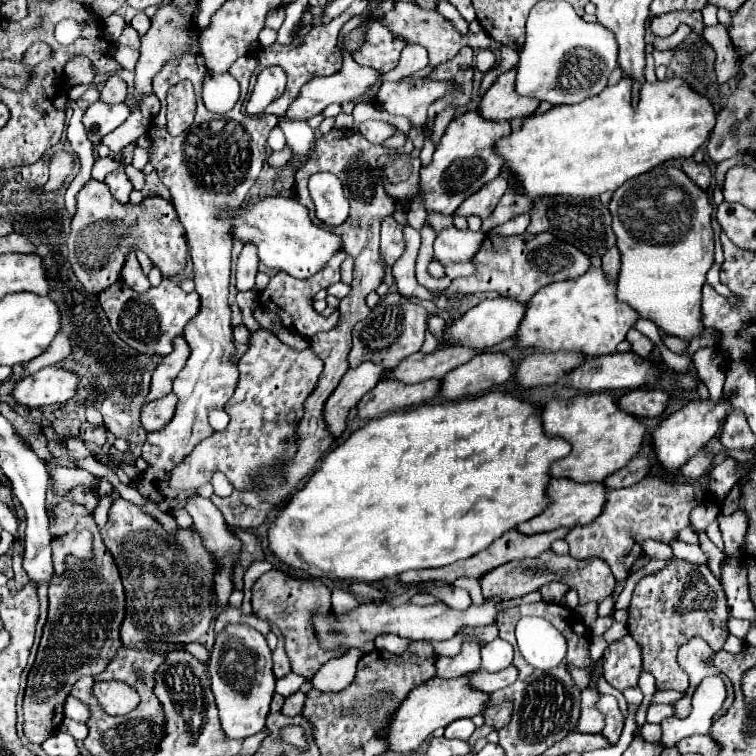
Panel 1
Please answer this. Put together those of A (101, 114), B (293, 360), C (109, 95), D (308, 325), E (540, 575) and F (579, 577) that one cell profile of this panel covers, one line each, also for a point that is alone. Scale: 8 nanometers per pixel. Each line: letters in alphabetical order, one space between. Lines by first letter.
A
B
C
D
E F

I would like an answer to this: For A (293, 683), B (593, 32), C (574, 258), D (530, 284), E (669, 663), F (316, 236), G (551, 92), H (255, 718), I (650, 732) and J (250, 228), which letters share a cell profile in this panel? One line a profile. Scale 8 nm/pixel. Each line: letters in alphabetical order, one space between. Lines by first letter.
A
B G
C D
E
F J
H
I

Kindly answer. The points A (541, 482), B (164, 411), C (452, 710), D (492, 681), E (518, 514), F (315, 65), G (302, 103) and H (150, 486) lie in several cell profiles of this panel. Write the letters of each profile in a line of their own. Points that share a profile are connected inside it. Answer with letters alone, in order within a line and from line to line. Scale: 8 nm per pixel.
A E
B
C
D
F
G
H

